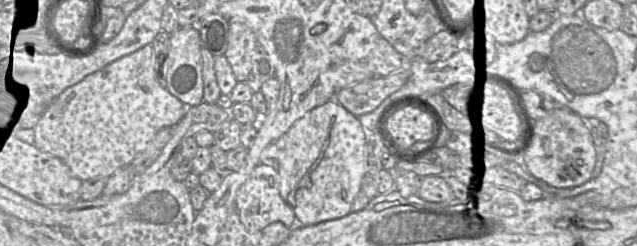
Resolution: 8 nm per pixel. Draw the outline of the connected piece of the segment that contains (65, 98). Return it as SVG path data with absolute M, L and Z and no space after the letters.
M148 44L65 89L33 129L33 144L41 151L60 158L82 181L107 179L131 164L162 129L176 125L188 108L191 106L172 95L163 84L157 55L152 45Z

